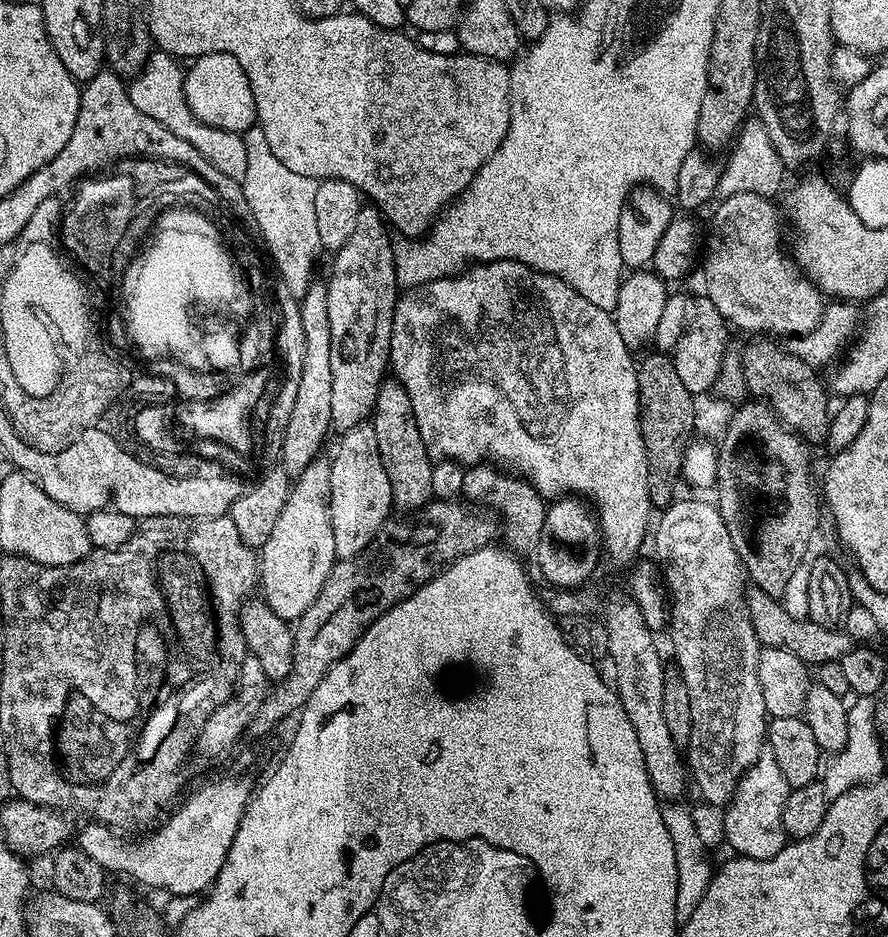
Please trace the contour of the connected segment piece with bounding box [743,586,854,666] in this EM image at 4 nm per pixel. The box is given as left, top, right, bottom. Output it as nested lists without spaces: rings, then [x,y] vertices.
[[[749,587],[744,593],[744,601],[750,614],[750,622],[756,631],[756,637],[761,645],[767,648],[781,648],[790,650],[804,664],[809,666],[819,666],[831,660],[841,660],[854,646],[854,641],[849,632],[845,632],[843,627],[827,628],[818,626],[818,622],[813,620],[799,620],[794,618],[780,604],[775,596],[767,596],[760,588]]]

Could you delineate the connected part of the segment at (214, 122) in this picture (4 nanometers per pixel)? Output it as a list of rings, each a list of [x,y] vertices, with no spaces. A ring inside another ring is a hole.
[[[215,54],[197,56],[191,61],[184,75],[183,93],[186,94],[186,102],[190,112],[204,125],[214,126],[216,129],[224,129],[236,135],[243,134],[257,123],[256,107],[254,106],[254,94],[250,90],[249,78],[238,63],[238,58],[232,54]]]

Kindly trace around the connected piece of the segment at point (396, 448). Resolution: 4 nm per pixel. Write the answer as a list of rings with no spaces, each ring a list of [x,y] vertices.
[[[388,378],[380,385],[376,404],[372,407],[370,423],[378,438],[378,454],[382,454],[382,466],[386,466],[386,478],[390,478],[393,505],[397,509],[420,509],[434,496],[432,492],[434,461],[422,442],[422,434],[418,434],[414,406],[410,406],[410,394],[406,394],[399,380]]]

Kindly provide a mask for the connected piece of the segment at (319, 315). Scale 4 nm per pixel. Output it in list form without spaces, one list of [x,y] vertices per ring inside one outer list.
[[[313,282],[306,294],[299,300],[298,317],[301,320],[302,332],[305,334],[305,354],[302,355],[302,378],[299,379],[298,394],[294,398],[294,410],[289,424],[284,428],[284,437],[278,445],[280,452],[279,467],[286,470],[289,478],[295,478],[310,466],[321,455],[320,447],[324,444],[332,428],[330,418],[330,401],[334,389],[330,382],[334,374],[330,371],[330,313],[326,307],[328,285],[324,282]]]

